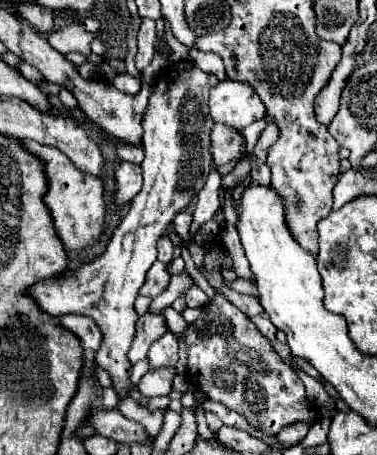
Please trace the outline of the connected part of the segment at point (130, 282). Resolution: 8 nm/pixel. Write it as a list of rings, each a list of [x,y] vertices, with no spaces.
[[[191,62],[171,64],[161,70],[141,122],[145,146],[145,160],[141,164],[143,188],[131,200],[129,212],[113,232],[109,246],[101,256],[81,264],[75,272],[35,282],[27,290],[27,294],[47,314],[83,314],[91,316],[99,324],[103,332],[103,346],[97,350],[95,362],[111,374],[119,400],[123,400],[133,388],[129,382],[131,364],[127,360],[127,350],[133,342],[137,322],[133,302],[145,282],[147,270],[157,260],[155,244],[165,234],[175,214],[185,210],[197,190],[203,188],[213,164],[213,156],[209,154],[209,132],[213,122],[209,118],[207,100],[209,90],[217,82],[215,74],[207,74]]]

